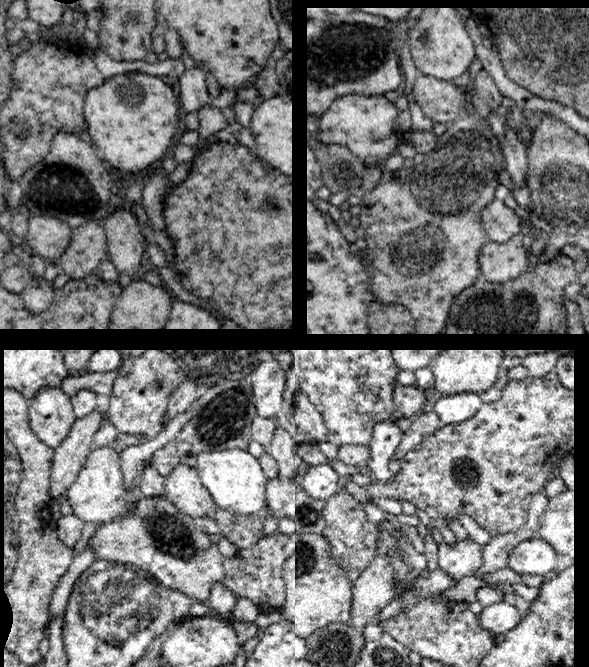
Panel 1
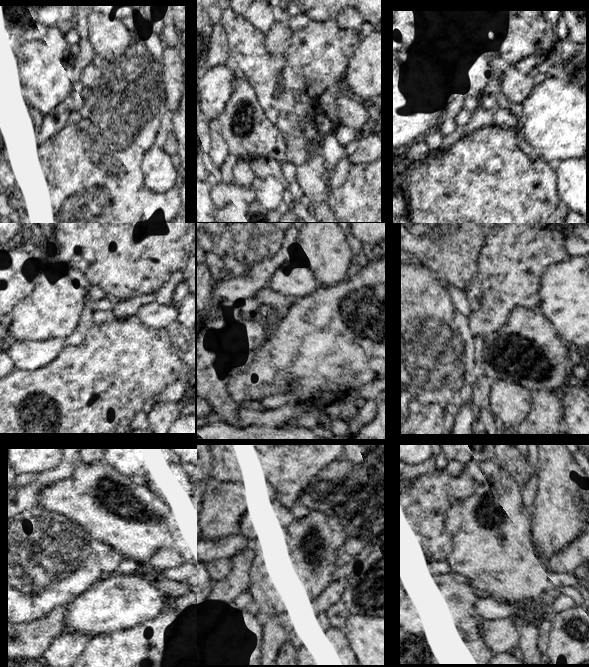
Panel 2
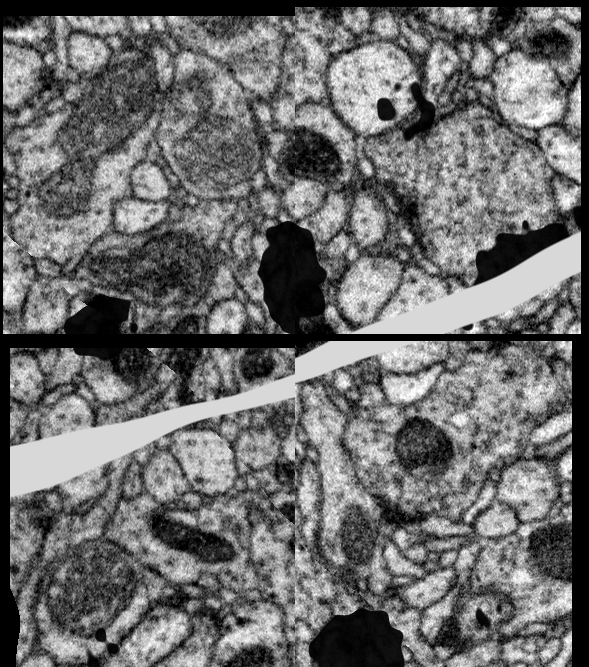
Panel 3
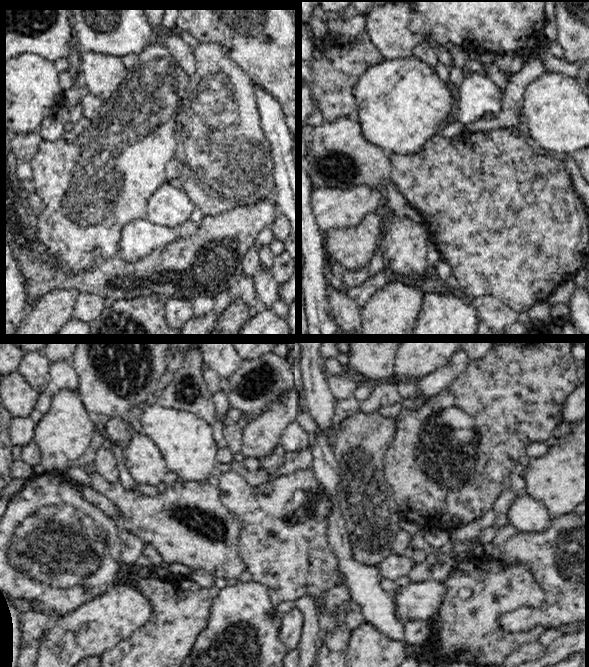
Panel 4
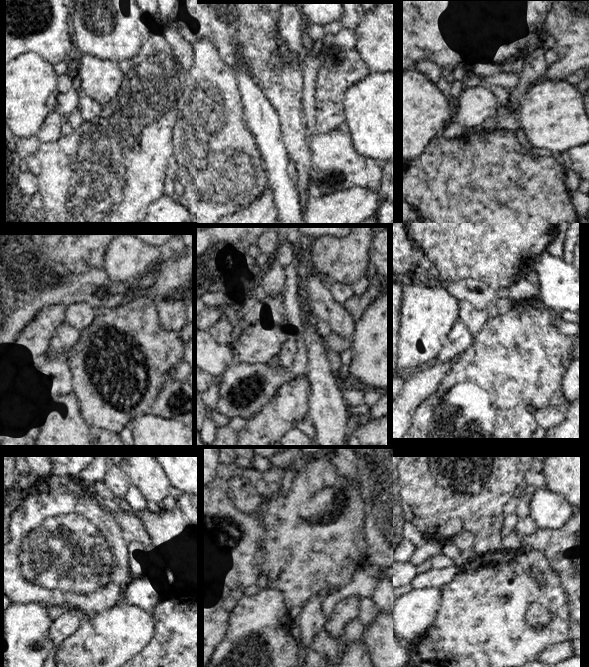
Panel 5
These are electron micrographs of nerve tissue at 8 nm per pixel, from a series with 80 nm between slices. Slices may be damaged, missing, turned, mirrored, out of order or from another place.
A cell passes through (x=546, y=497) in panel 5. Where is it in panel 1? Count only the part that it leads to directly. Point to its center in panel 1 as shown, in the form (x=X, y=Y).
(x=536, y=555)

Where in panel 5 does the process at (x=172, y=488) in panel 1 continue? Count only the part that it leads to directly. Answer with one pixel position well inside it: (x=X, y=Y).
(x=146, y=475)

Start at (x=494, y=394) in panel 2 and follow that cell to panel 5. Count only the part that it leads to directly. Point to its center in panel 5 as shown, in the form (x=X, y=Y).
(x=342, y=211)

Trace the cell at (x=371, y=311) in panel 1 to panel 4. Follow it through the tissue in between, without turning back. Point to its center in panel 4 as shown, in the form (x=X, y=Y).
(x=42, y=326)

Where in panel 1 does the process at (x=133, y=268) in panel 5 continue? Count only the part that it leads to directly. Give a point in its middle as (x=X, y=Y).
(x=498, y=262)

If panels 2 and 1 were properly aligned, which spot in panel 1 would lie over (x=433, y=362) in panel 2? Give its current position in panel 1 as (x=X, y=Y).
(x=570, y=208)

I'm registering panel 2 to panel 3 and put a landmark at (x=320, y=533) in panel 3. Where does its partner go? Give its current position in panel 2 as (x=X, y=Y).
(x=545, y=507)

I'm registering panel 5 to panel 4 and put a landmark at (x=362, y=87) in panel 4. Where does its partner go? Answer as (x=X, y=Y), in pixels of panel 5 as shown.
(x=351, y=97)

